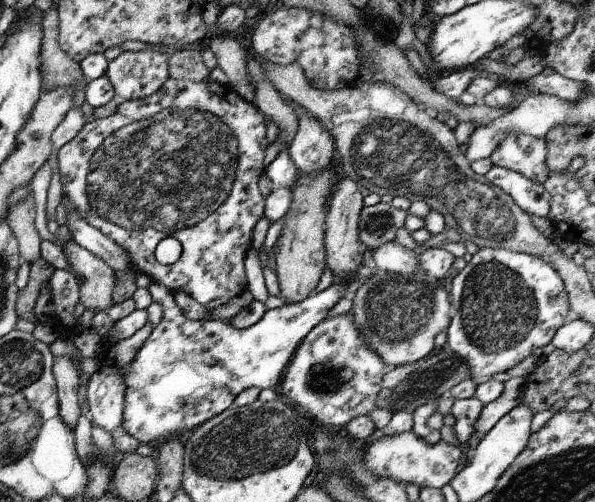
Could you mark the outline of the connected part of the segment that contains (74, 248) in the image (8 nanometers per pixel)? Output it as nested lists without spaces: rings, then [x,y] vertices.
[[[73,240],[64,245],[64,256],[76,275],[84,280],[80,289],[80,304],[98,314],[113,307],[112,291],[116,285],[115,272],[94,253],[79,247]]]

